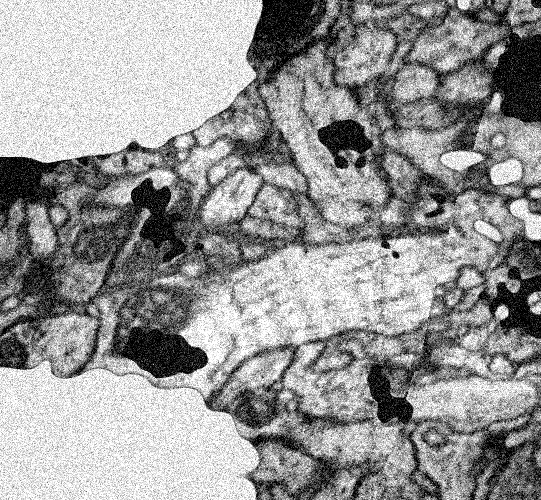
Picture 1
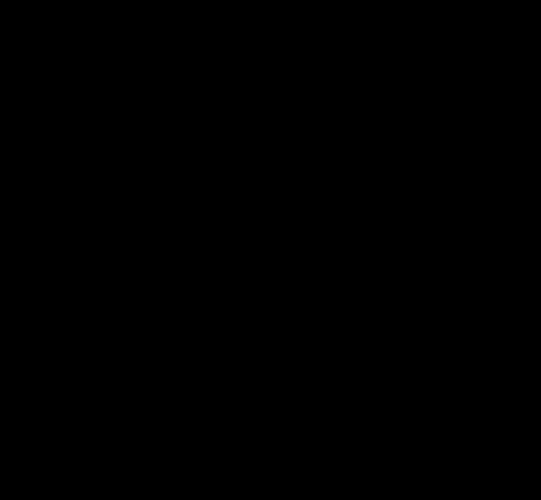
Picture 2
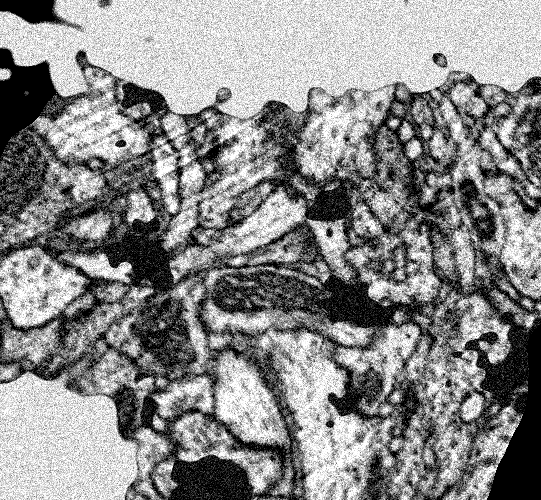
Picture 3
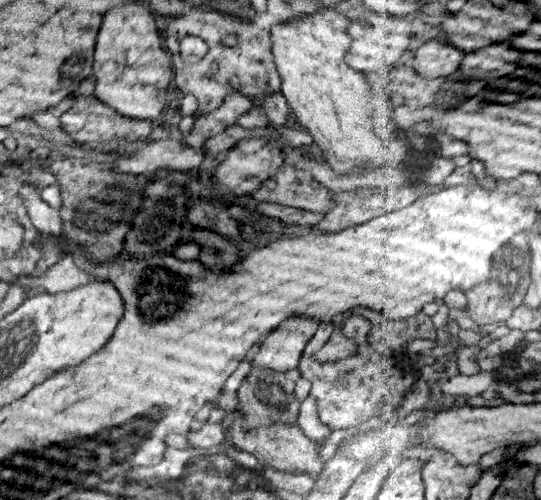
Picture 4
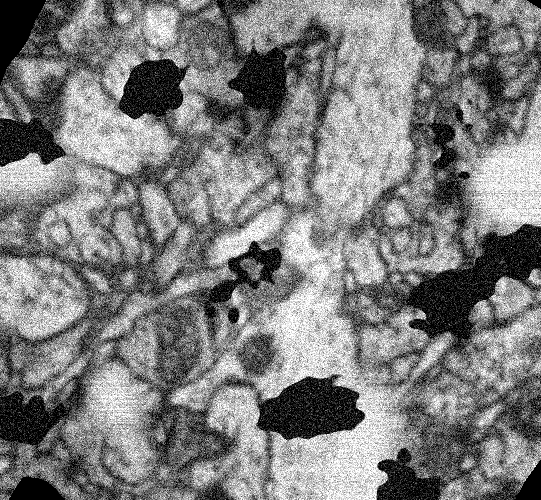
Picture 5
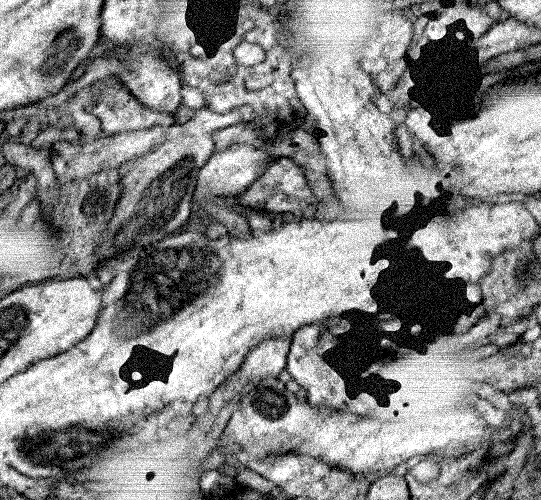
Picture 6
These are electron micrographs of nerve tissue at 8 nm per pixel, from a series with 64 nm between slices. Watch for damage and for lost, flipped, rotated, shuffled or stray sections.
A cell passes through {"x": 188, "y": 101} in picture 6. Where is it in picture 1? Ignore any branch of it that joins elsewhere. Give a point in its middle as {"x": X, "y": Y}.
{"x": 183, "y": 140}

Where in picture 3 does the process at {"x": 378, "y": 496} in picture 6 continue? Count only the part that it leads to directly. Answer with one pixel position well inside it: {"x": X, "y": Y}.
{"x": 535, "y": 260}

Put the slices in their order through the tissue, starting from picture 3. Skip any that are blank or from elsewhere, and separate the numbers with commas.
3, 5, 4, 1, 6

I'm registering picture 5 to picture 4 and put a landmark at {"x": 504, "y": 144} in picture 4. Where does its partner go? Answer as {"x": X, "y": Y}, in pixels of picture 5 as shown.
{"x": 306, "y": 19}

